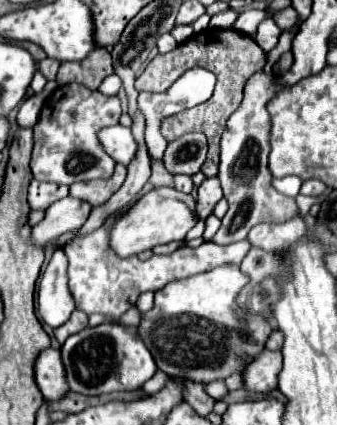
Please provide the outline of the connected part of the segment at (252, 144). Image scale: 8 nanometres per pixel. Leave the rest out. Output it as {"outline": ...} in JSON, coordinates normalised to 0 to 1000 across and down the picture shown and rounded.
{"outline":[[[786,165],[757,169],[727,202],[727,231],[703,264],[680,278],[674,301],[656,325],[656,386],[650,386],[650,424],[680,475],[680,494],[662,508],[662,527],[638,551],[638,574],[685,574],[727,565],[733,546],[769,518],[852,518],[852,508],[875,508],[881,480],[869,466],[828,456],[804,438],[804,409],[792,395],[798,367],[798,311],[804,311],[804,278],[792,264],[792,240],[846,212],[846,198],[822,193],[816,174],[792,174]]]}

